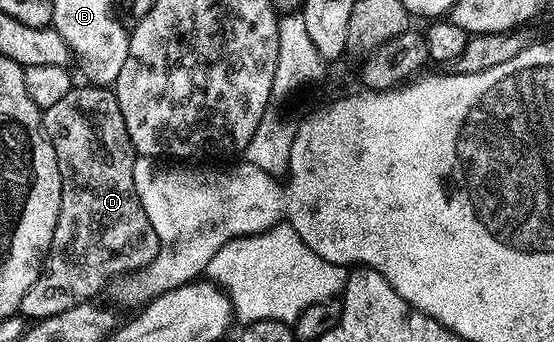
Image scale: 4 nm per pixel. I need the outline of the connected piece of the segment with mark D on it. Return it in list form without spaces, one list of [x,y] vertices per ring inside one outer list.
[[[74,85],[67,97],[44,108],[43,122],[45,133],[55,149],[61,174],[61,208],[41,276],[37,278],[35,285],[31,285],[31,289],[27,289],[21,302],[20,314],[29,321],[55,317],[55,313],[67,313],[67,309],[75,305],[96,300],[96,295],[116,267],[133,262],[137,267],[145,267],[161,248],[158,228],[153,228],[153,223],[149,220],[150,212],[135,193],[135,152],[129,146],[127,125],[123,125],[123,112],[119,110],[116,90],[96,85]]]

